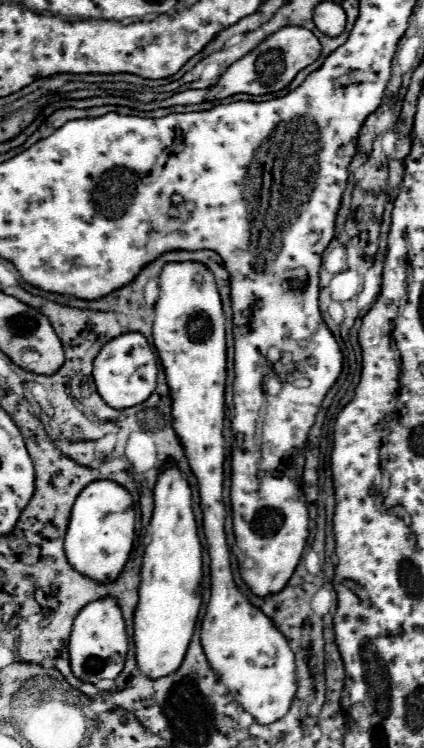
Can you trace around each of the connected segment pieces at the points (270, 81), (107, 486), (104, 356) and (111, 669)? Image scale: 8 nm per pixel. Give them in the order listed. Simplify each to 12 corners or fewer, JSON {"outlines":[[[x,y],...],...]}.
{"outlines":[[[282,26],[236,60],[214,86],[136,110],[278,92],[320,54],[302,26]],[[78,494],[64,540],[72,568],[114,580],[132,550],[132,494]],[[126,332],[94,358],[94,382],[112,408],[156,390],[156,356]],[[114,596],[80,610],[72,672],[84,682],[116,678],[128,652]]]}

